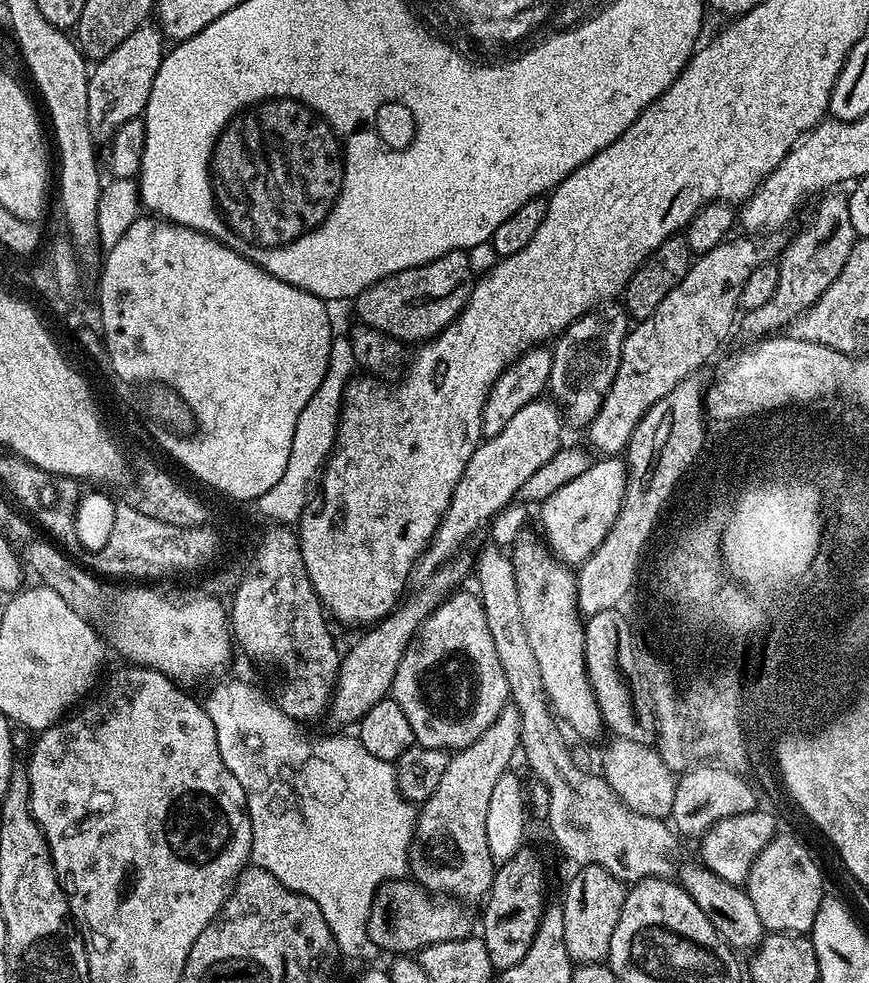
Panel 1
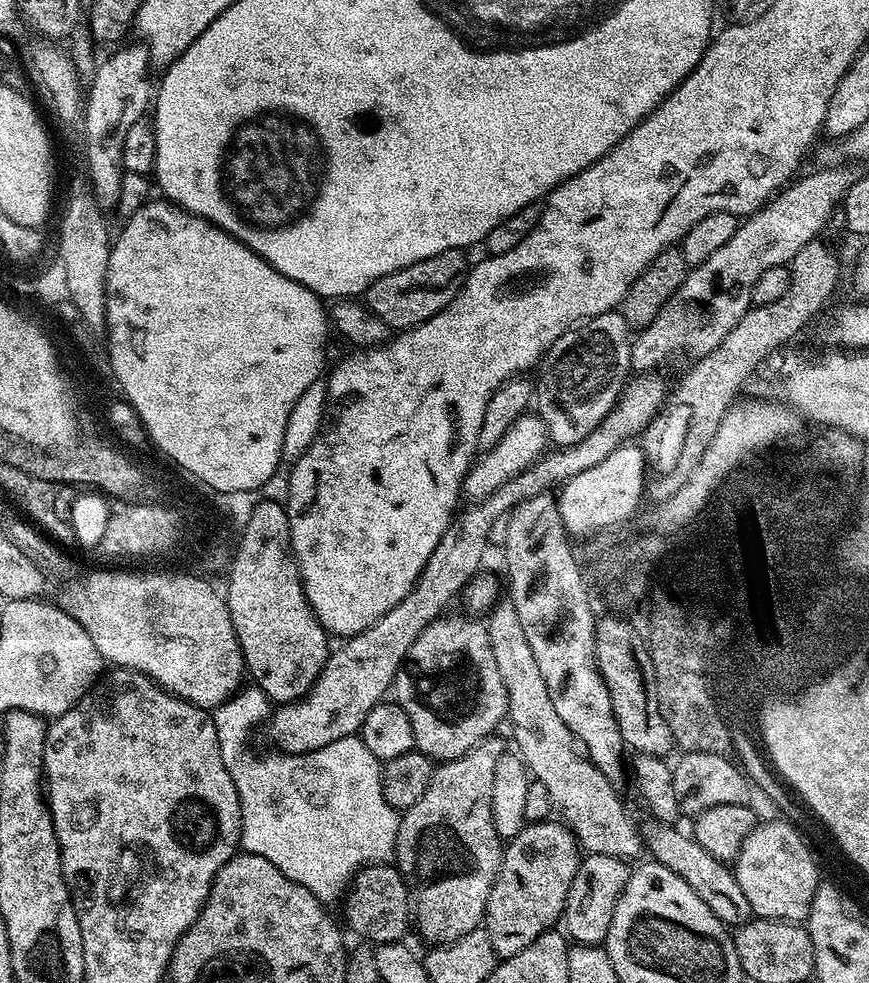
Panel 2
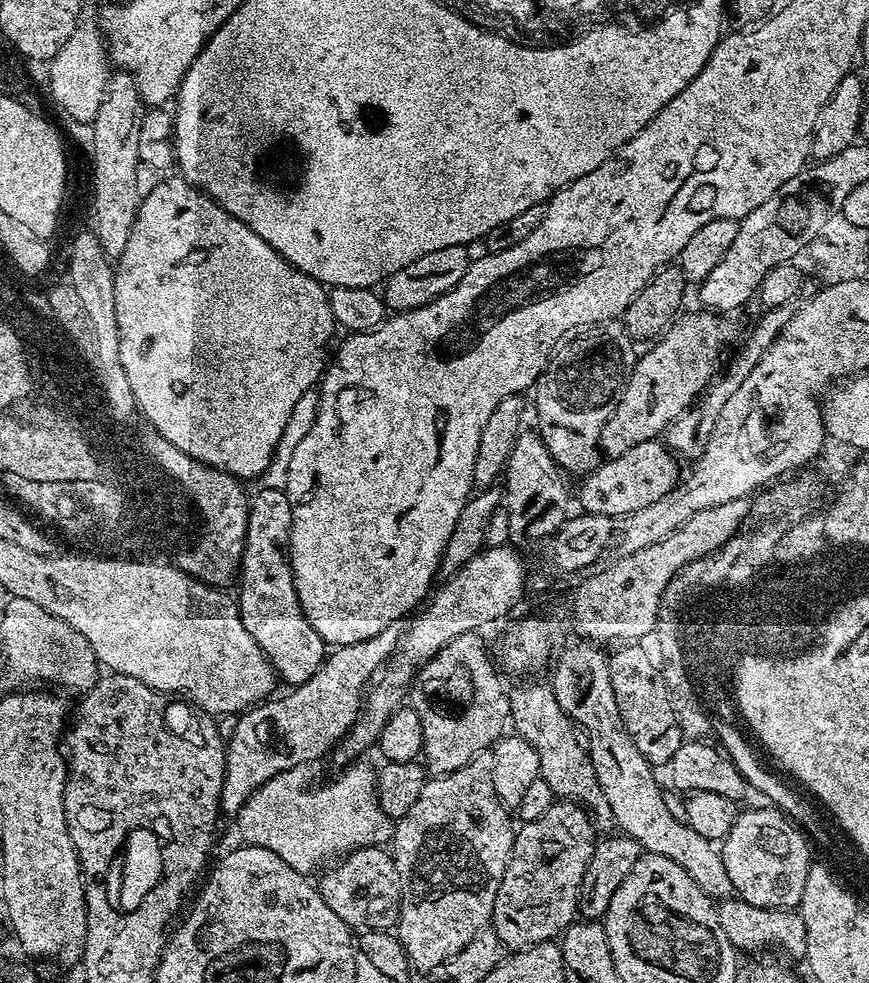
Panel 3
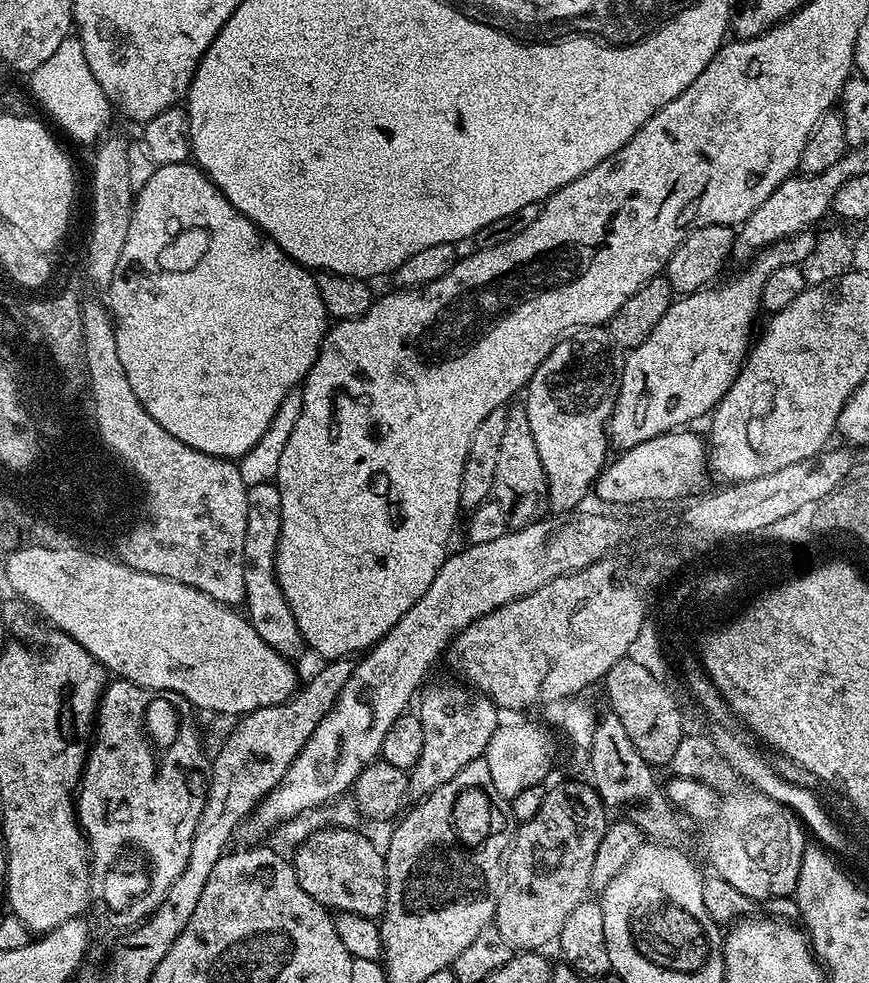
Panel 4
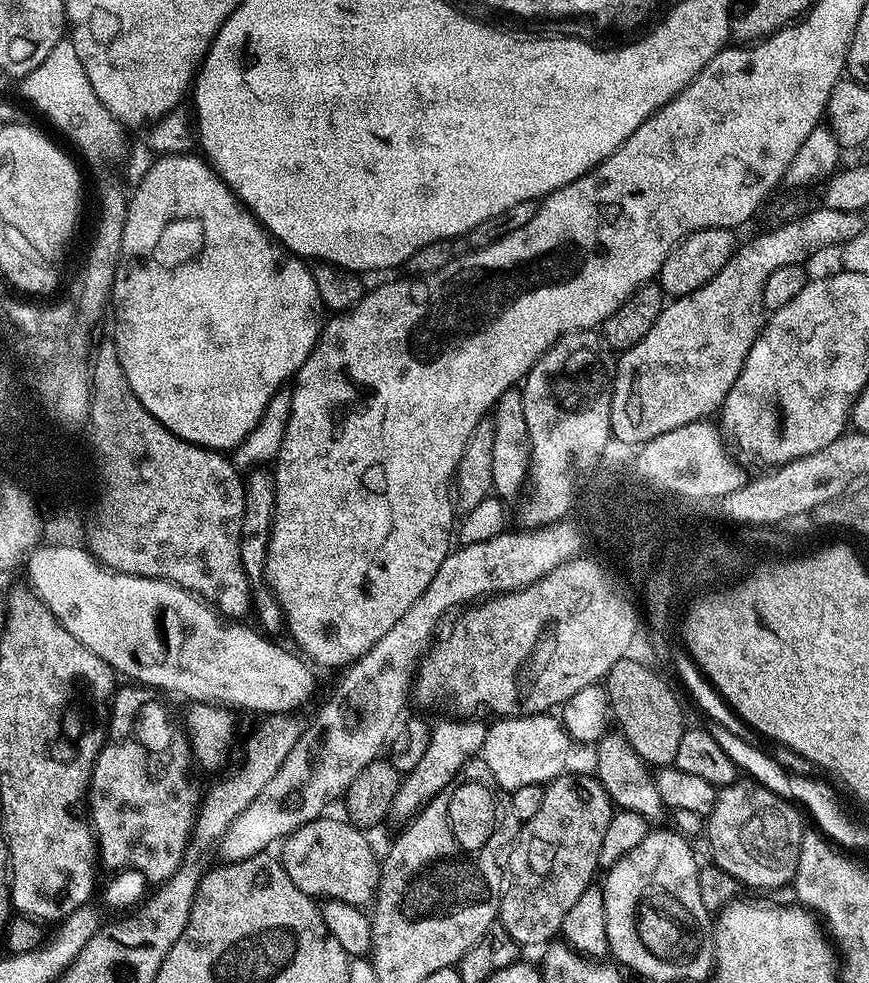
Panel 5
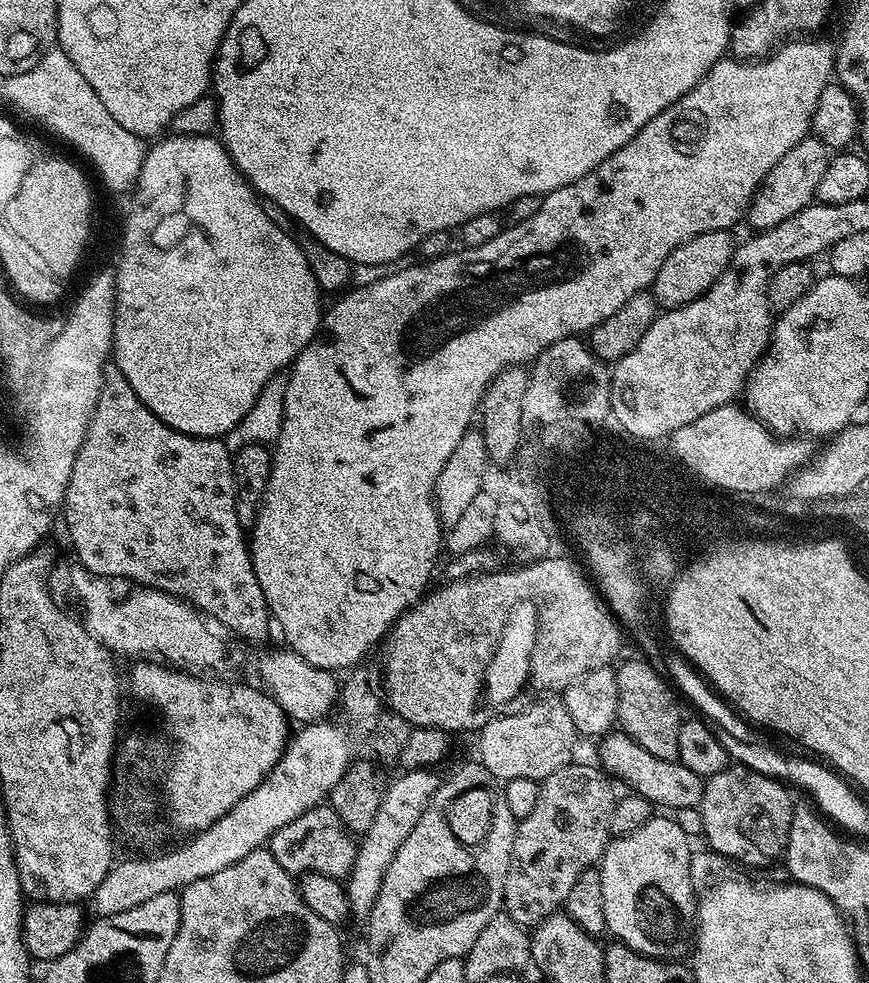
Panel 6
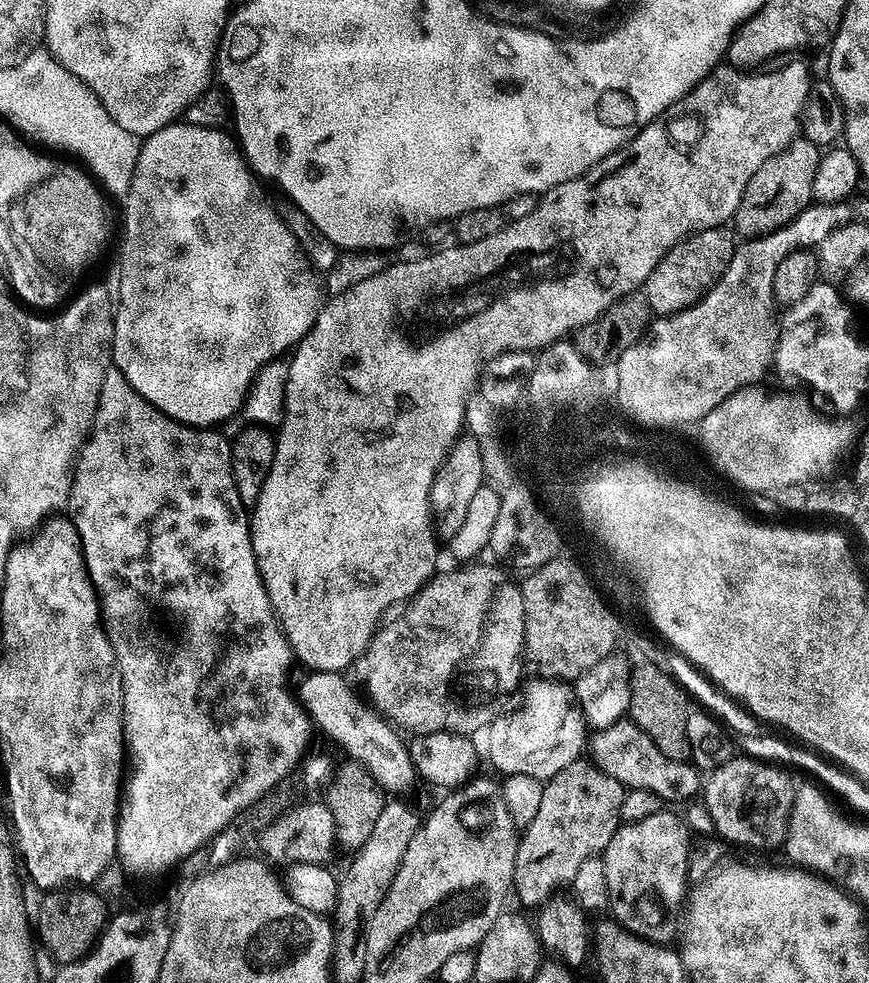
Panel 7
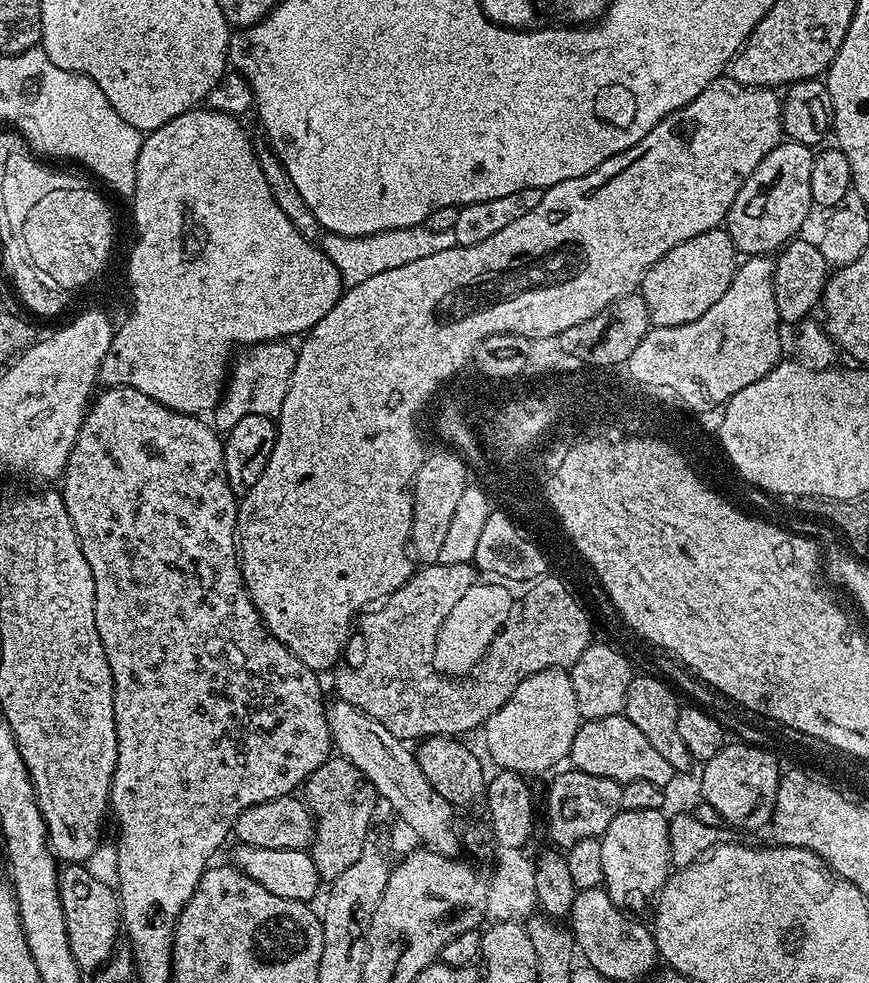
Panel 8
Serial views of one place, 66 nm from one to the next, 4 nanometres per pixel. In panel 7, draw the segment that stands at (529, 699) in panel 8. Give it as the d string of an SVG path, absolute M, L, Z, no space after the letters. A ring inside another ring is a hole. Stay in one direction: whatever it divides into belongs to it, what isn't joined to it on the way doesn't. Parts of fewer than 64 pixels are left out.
M532 678L523 685L523 692L524 701L516 709L513 707L497 716L473 732L470 739L476 747L477 757L497 768L500 774L526 774L543 782L581 759L586 748L586 723L577 707L573 689L567 683Z

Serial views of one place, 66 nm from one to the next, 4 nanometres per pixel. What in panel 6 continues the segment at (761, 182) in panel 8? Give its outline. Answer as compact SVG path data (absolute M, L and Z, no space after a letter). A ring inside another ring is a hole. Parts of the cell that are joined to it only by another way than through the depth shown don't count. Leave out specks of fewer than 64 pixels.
M805 138L798 142L798 146L786 150L786 154L782 154L782 158L778 158L776 165L764 175L764 181L752 195L752 202L746 213L746 224L748 220L752 230L773 228L786 222L786 218L794 218L798 210L807 208L816 200L818 182L826 170L829 159L830 150L819 138Z

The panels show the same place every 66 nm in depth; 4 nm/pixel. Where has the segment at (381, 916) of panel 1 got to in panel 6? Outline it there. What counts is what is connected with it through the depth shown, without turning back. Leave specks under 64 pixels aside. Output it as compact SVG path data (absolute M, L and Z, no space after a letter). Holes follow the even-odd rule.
M317 806L278 829L268 840L266 848L272 853L278 866L282 866L287 872L316 872L343 881L354 866L358 844L331 806Z

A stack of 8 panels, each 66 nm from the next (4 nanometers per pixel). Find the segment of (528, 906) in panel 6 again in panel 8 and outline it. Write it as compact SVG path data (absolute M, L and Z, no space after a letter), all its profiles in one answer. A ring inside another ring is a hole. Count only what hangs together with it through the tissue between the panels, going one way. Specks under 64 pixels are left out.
M575 770L567 771L555 773L557 776L548 788L548 805L544 808L548 815L548 836L560 850L567 850L580 840L603 836L606 826L610 826L610 822L614 822L614 818L622 810L624 789L624 785L618 780L598 778L594 774Z

